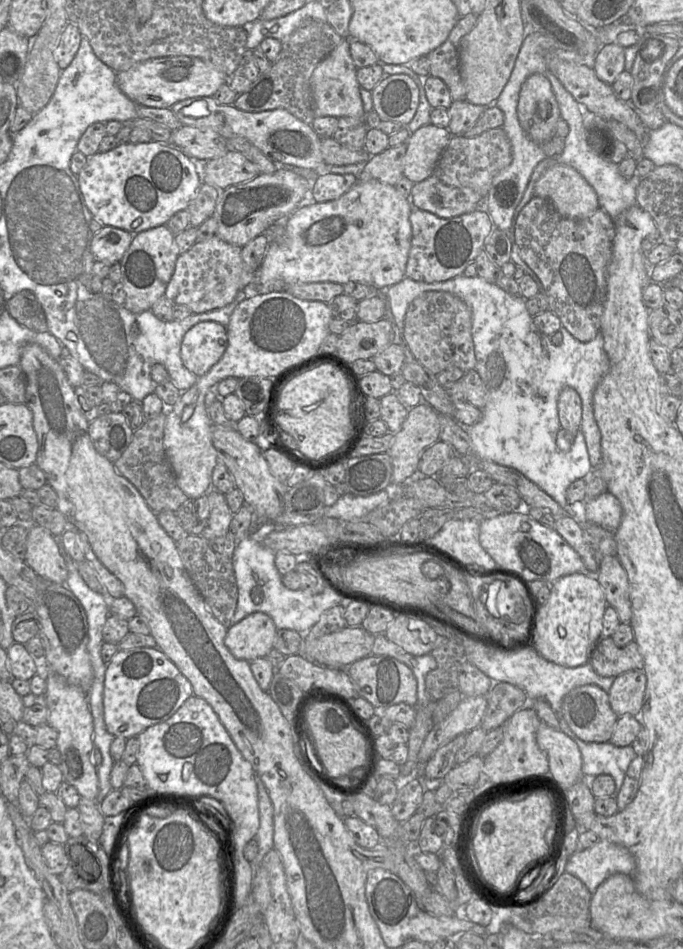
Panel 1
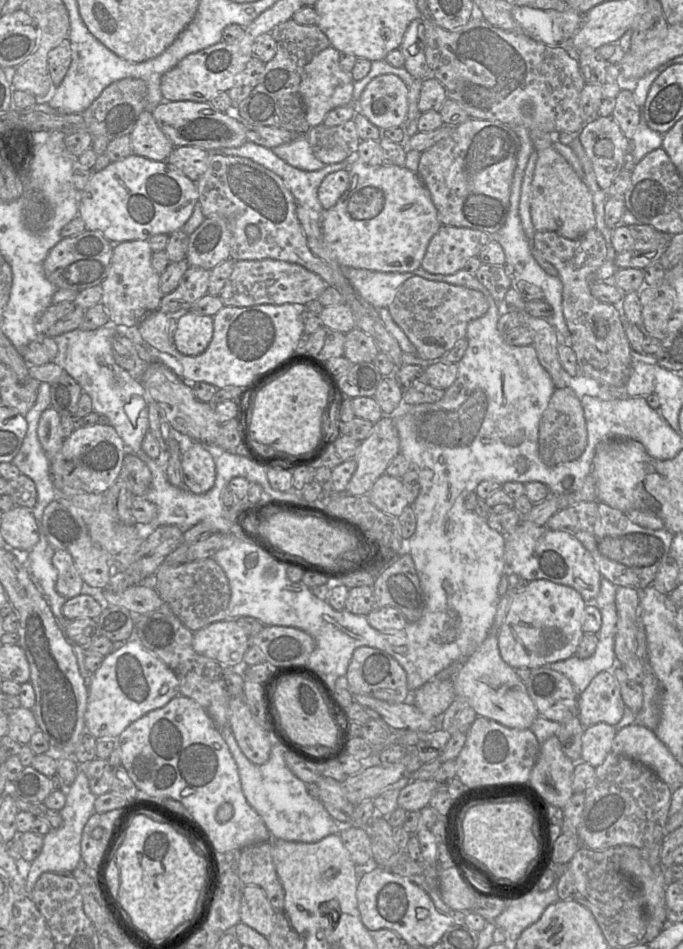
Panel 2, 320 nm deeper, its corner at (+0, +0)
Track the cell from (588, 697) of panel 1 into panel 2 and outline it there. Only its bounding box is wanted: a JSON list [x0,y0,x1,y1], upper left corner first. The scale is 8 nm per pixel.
[525,667,579,724]

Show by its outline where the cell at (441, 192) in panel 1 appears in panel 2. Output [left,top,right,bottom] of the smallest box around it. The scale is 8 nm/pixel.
[417,118,519,234]

